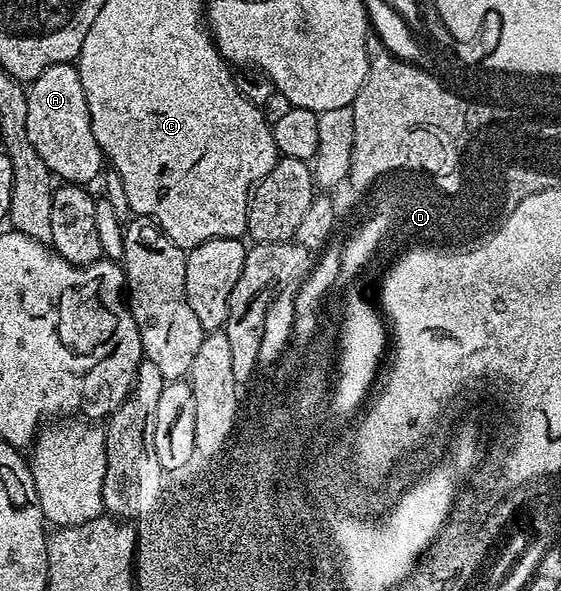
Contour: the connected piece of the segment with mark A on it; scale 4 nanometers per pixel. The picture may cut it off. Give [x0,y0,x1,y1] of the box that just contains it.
[27,63,102,185]

